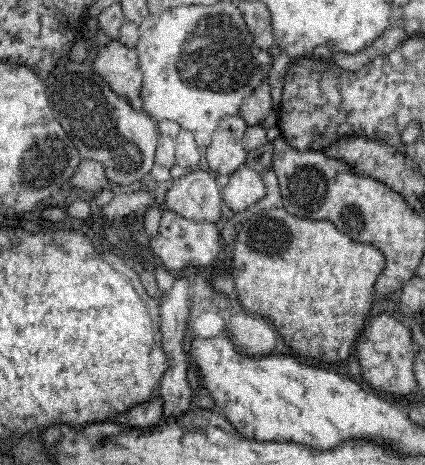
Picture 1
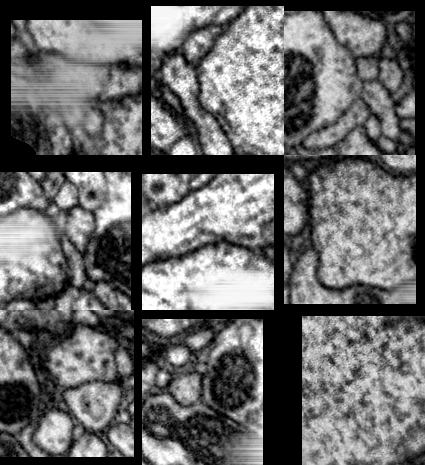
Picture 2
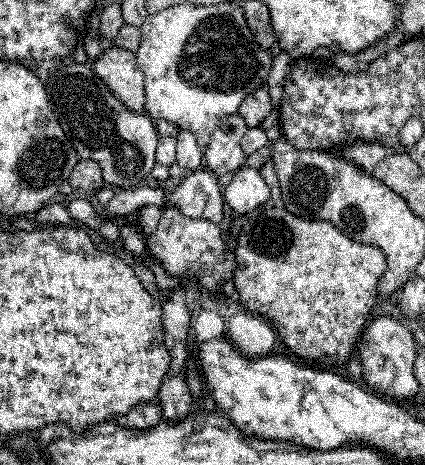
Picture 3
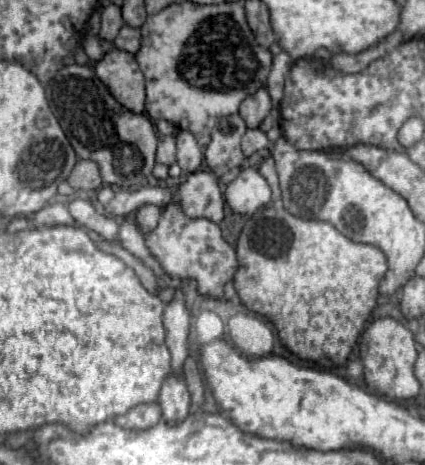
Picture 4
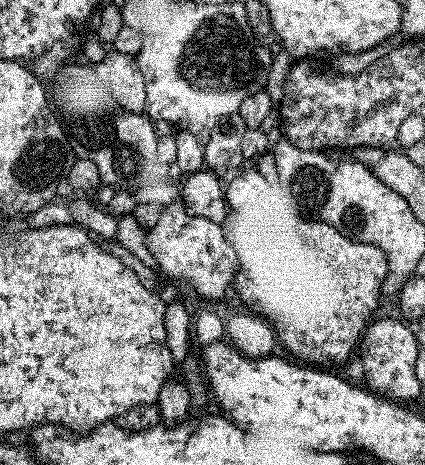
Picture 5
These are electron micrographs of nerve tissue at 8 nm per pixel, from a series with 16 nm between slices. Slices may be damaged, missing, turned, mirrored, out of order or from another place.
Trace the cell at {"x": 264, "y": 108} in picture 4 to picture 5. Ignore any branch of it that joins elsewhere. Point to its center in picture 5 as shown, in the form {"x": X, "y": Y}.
{"x": 253, "y": 111}

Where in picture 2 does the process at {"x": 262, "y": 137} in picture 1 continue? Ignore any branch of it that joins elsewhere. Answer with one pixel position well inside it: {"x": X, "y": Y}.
{"x": 66, "y": 198}

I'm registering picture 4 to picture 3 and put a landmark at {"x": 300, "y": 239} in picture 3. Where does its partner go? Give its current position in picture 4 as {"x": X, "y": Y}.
{"x": 300, "y": 239}

